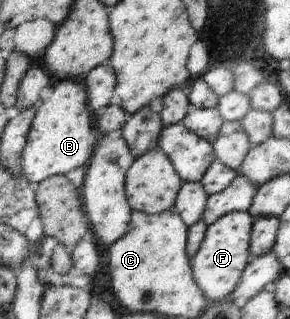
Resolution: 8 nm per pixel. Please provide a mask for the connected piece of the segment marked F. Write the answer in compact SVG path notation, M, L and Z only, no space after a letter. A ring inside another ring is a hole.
M232 212L216 220L208 229L198 253L192 258L193 274L210 302L222 302L237 289L252 259L250 251L253 225L257 217L250 212Z

